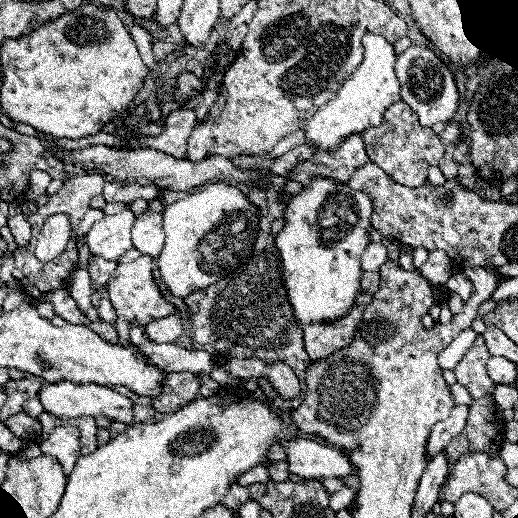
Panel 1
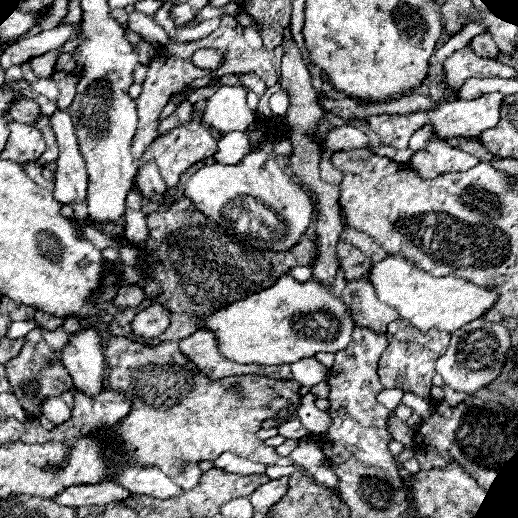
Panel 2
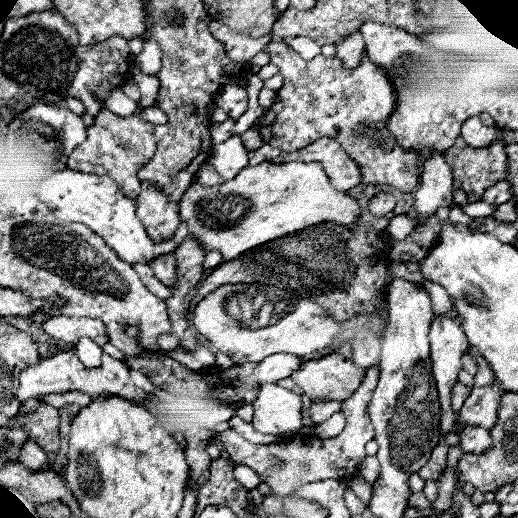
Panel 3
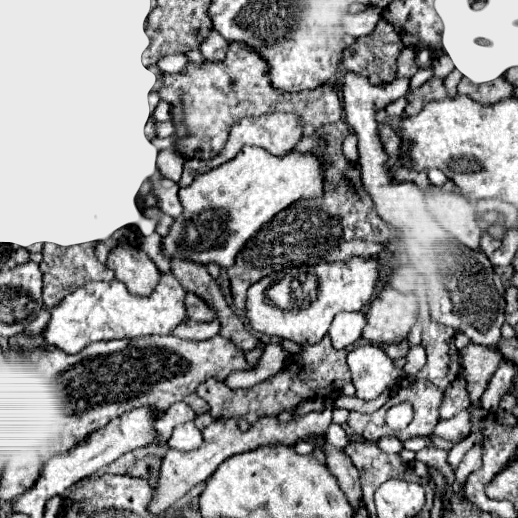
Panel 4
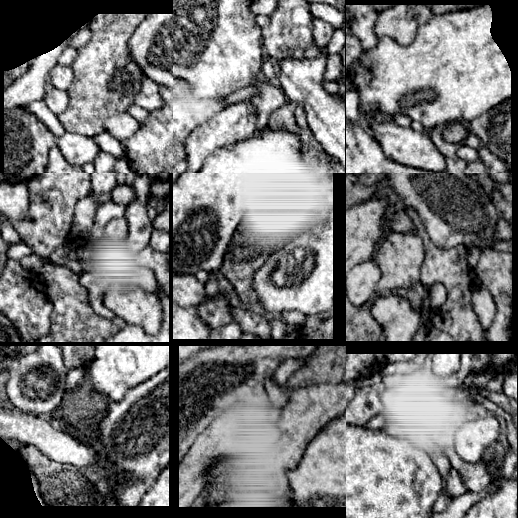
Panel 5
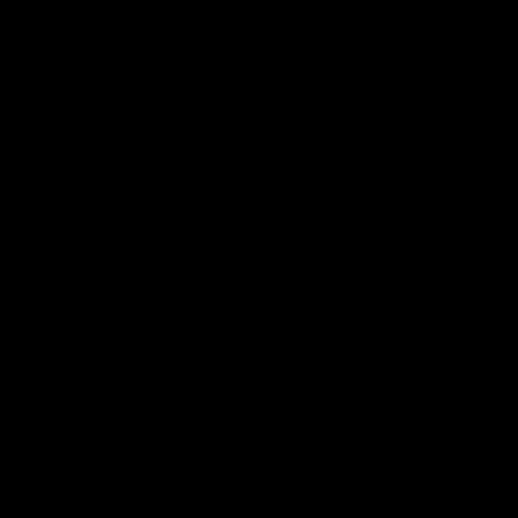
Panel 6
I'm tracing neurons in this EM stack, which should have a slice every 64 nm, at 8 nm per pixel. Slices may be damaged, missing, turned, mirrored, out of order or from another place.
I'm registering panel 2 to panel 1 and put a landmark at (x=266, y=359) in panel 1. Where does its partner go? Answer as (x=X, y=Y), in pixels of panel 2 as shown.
(x=171, y=300)

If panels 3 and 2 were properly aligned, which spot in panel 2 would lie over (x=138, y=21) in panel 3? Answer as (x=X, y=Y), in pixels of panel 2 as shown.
(x=409, y=485)

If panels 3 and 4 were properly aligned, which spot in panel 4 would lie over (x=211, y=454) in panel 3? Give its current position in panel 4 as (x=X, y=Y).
(x=346, y=446)

